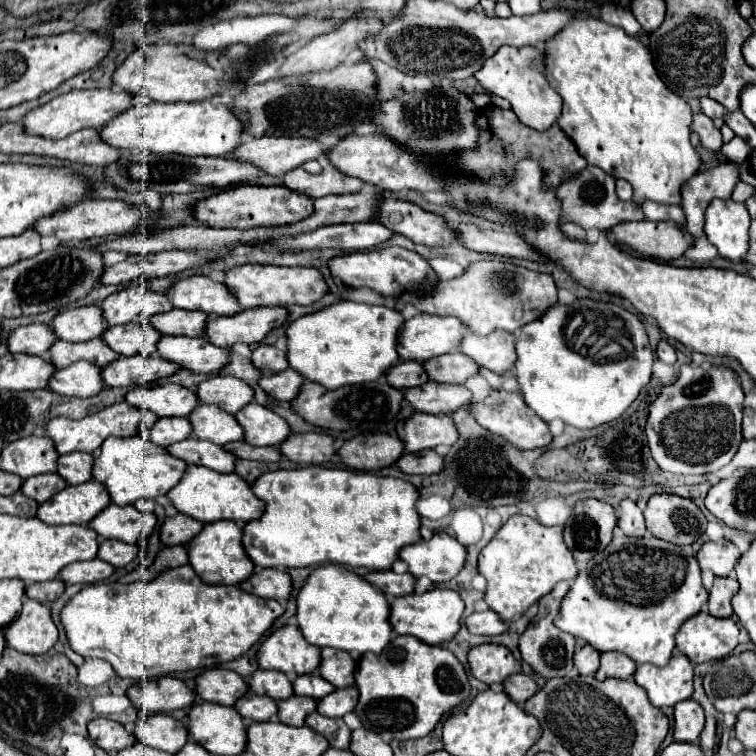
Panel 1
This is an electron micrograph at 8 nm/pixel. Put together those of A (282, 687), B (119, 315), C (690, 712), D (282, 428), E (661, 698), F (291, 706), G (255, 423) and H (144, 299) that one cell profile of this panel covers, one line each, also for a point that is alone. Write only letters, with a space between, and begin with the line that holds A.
A
B H
C
D G
E
F

